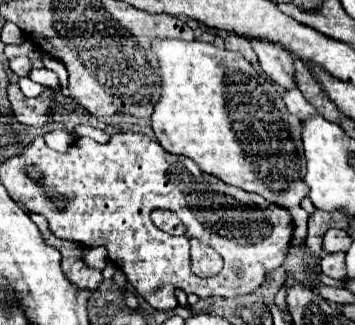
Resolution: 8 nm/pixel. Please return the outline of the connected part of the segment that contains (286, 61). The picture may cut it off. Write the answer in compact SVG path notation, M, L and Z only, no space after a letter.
M250 39L250 43L258 53L258 61L270 79L282 85L284 89L296 89L296 77L294 77L296 71L292 57L276 43L258 41L258 39Z

